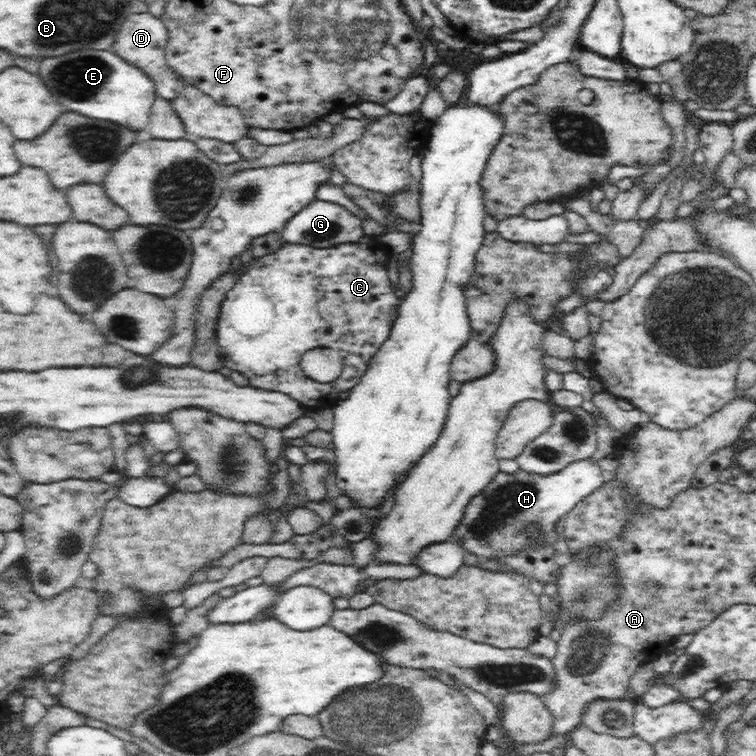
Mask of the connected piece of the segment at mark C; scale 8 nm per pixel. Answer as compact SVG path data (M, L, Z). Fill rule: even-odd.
M372 242L337 244L328 248L313 246L286 246L257 261L247 261L234 286L222 302L217 328L218 357L221 365L242 372L253 388L270 392L284 392L305 409L323 409L338 403L340 392L356 388L368 362L384 344L390 334L392 320L399 298L394 295L387 273L389 255L377 249ZM315 348L331 348L338 351L343 361L343 372L333 382L315 382L306 377L300 368L304 352Z

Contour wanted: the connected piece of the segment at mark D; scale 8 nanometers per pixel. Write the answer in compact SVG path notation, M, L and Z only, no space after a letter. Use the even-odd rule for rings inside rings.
M130 14L126 16L124 24L120 26L116 38L114 38L114 52L128 64L134 64L136 68L146 73L152 79L155 86L155 98L173 101L180 96L186 88L186 84L172 71L165 57L165 44L167 32L160 19L152 14Z

